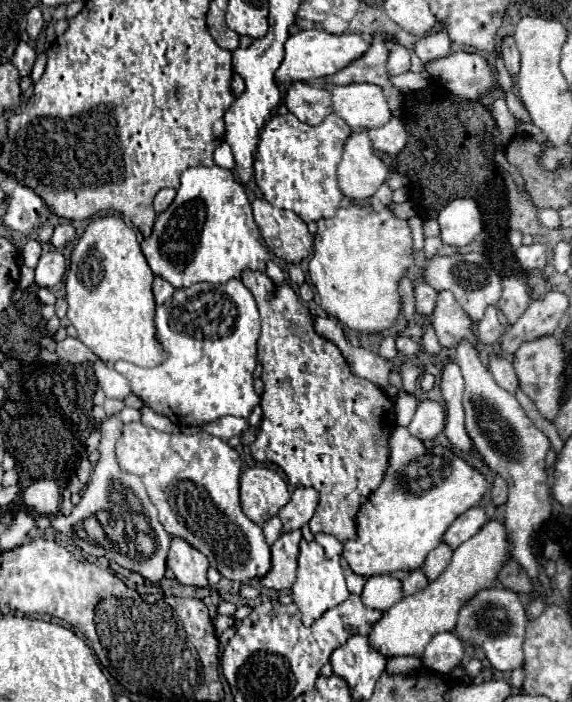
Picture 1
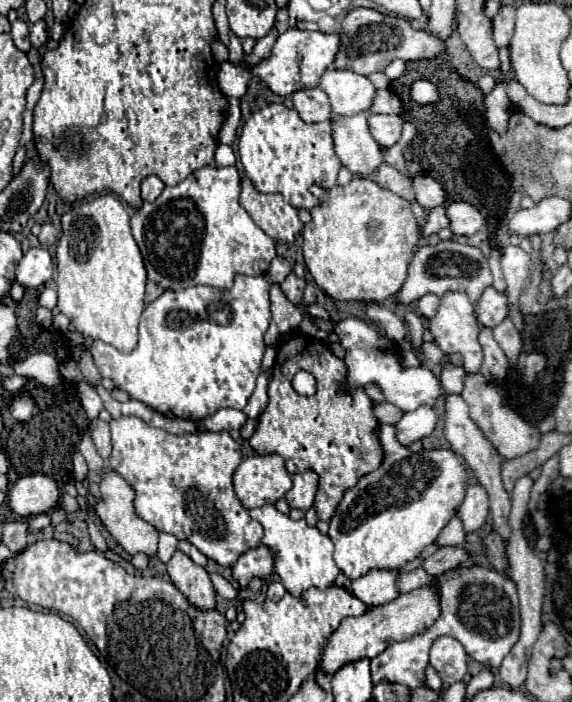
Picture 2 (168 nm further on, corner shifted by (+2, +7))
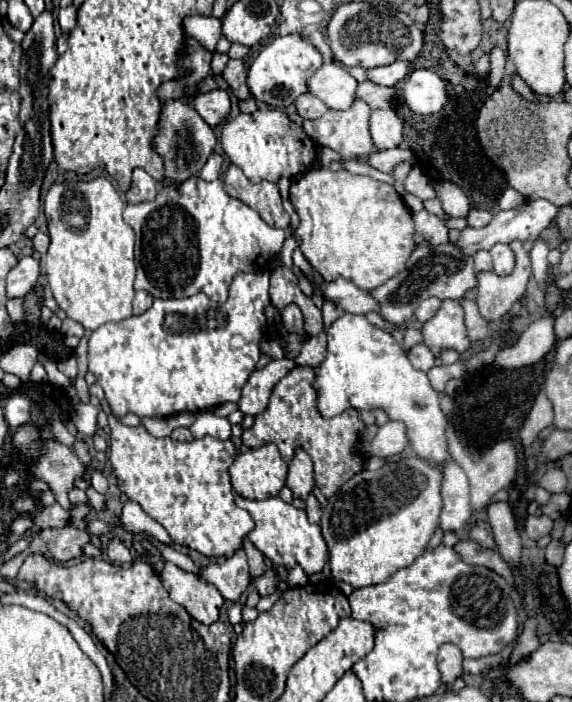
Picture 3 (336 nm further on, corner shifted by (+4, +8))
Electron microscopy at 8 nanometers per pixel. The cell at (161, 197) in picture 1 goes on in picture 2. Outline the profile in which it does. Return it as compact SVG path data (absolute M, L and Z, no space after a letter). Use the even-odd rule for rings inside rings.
M151 175L141 183L141 197L143 201L155 201L163 189L165 189L165 183L159 177Z

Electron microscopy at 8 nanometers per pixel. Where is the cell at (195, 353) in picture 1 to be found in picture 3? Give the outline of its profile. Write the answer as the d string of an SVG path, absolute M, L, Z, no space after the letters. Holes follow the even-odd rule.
M251 272L251 274L237 274L237 278L233 278L231 282L231 288L229 288L229 298L227 302L219 304L219 302L213 302L211 298L207 298L205 294L197 294L197 296L191 296L191 298L183 298L183 300L155 300L153 306L141 314L141 316L131 316L123 322L117 322L117 324L105 324L101 328L97 328L91 338L89 338L89 372L95 374L97 378L97 384L103 388L105 392L105 398L111 406L111 412L121 418L129 412L137 414L139 418L143 416L151 416L151 418L163 418L163 416L173 416L173 414L179 414L179 412L203 412L203 410L209 410L209 408L215 408L223 402L239 402L241 398L241 388L245 386L249 374L253 372L253 368L257 366L259 362L259 342L265 334L265 306L269 304L269 272Z

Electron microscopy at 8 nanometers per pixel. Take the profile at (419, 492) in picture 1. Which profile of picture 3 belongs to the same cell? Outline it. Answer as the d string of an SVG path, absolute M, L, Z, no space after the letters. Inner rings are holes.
M401 458L377 472L359 472L349 478L327 500L319 522L329 548L333 580L365 588L387 582L397 570L411 566L439 526L443 506L439 490L441 472L421 458Z

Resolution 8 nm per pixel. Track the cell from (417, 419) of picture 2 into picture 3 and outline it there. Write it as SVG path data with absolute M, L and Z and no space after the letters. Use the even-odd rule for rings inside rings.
M387 422L385 426L379 428L377 436L373 438L371 454L377 458L397 456L405 450L407 444L409 444L409 440L405 434L405 426L401 426L401 422Z

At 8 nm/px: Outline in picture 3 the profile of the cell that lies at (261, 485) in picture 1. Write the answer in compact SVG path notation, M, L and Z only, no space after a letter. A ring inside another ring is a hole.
M263 444L235 458L229 468L233 490L251 500L277 496L285 486L287 464L275 444Z

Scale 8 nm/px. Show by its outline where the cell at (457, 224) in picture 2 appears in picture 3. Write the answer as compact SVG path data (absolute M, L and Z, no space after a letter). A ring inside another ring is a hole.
M471 210L467 216L467 224L473 228L483 228L491 222L491 218L493 218L493 214L487 210Z

